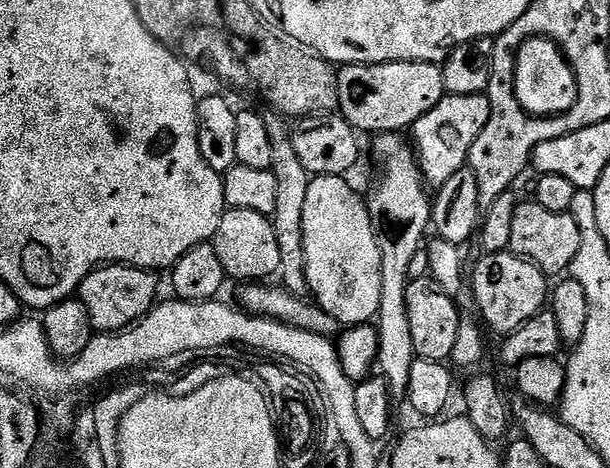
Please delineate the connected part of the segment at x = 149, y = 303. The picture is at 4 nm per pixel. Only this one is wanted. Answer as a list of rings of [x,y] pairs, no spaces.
[[[102,265],[83,279],[79,300],[87,311],[94,334],[119,333],[146,317],[158,304],[156,272],[130,265]]]

